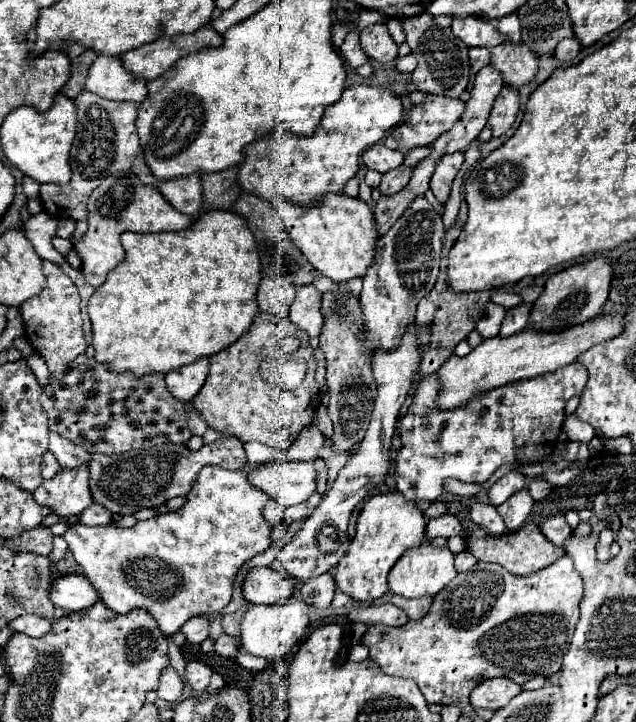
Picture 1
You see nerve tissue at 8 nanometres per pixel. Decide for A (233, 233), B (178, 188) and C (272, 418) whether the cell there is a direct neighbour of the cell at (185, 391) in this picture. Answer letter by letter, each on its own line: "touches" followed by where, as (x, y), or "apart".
A: touches (187, 364)
B: apart
C: touches (203, 382)

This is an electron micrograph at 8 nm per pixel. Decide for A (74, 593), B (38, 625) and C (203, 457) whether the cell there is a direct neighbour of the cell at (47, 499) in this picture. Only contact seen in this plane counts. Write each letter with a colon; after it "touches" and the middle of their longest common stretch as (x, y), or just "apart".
A: apart
B: apart
C: touches (88, 484)

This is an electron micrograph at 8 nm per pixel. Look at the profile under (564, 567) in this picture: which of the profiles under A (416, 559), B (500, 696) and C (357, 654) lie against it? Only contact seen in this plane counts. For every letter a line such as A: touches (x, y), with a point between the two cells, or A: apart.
A: touches (446, 585)
B: touches (493, 677)
C: touches (367, 647)

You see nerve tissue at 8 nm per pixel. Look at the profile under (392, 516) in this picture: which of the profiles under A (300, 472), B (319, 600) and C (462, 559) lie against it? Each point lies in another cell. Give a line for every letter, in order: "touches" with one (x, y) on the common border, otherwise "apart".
A: apart
B: touches (333, 581)
C: apart

